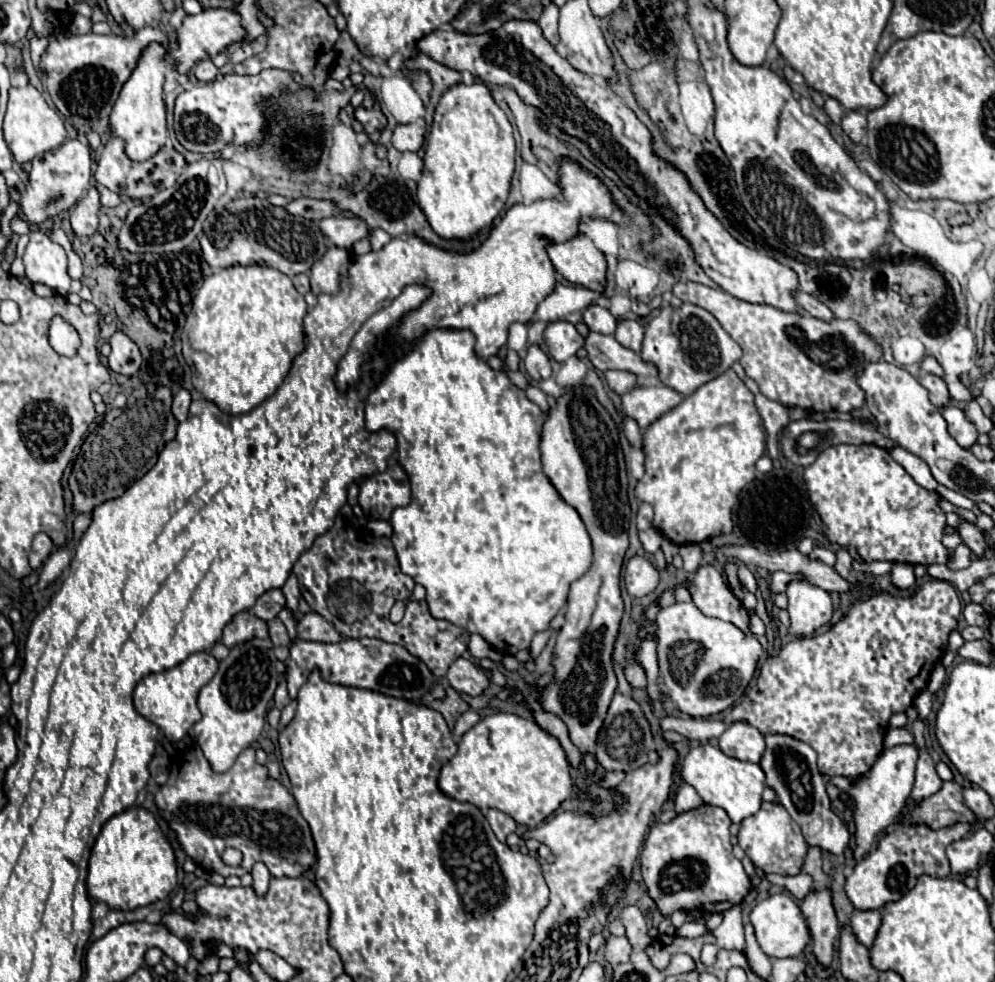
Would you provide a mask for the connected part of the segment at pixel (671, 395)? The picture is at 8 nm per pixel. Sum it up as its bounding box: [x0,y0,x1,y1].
[621,384,679,428]

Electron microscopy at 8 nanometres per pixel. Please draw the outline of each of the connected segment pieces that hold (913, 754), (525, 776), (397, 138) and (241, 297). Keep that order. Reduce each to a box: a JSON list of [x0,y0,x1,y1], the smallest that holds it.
[[831,746,917,860],[439,712,573,828],[391,120,425,152],[181,266,307,416]]

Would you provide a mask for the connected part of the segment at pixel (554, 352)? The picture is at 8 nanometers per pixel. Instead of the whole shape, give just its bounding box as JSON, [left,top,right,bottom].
[545,322,585,362]

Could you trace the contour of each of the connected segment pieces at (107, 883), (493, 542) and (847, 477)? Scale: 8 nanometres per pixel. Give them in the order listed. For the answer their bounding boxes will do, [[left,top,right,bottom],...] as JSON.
[[87,808,175,912],[365,330,591,650],[803,444,971,570]]

